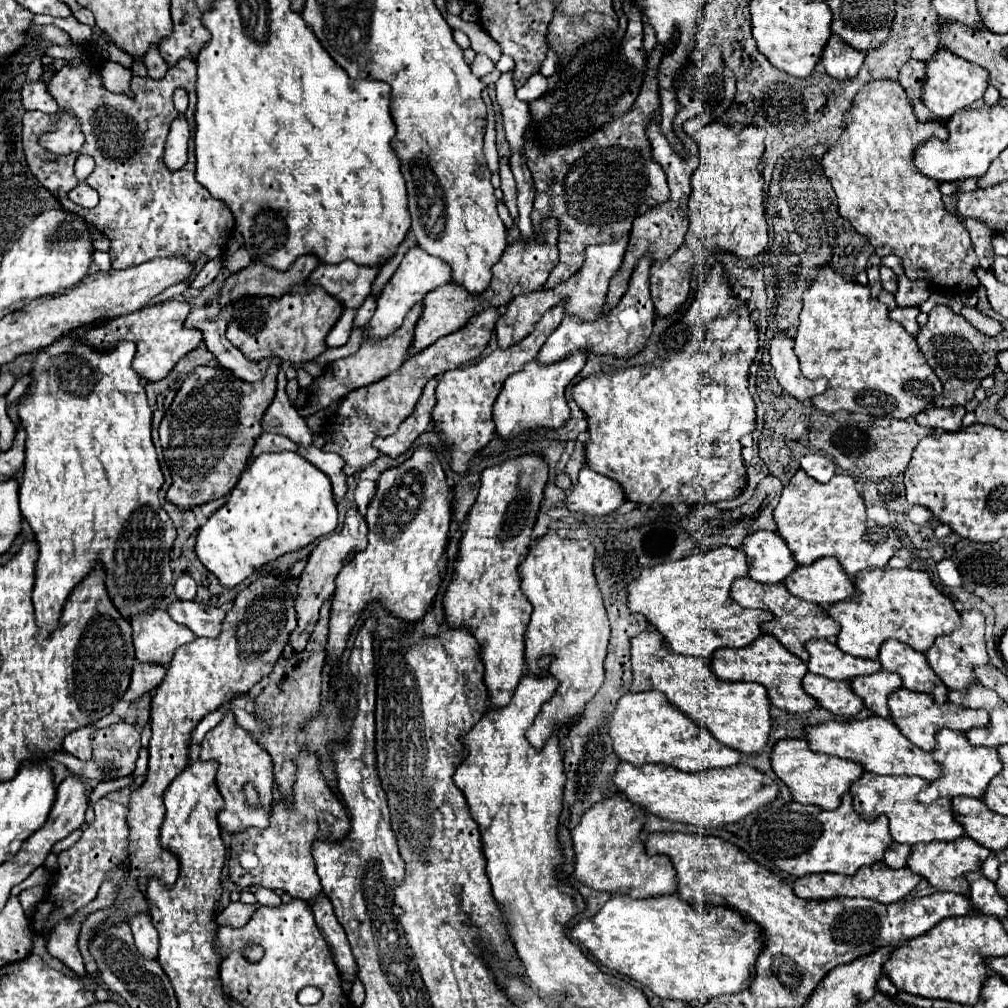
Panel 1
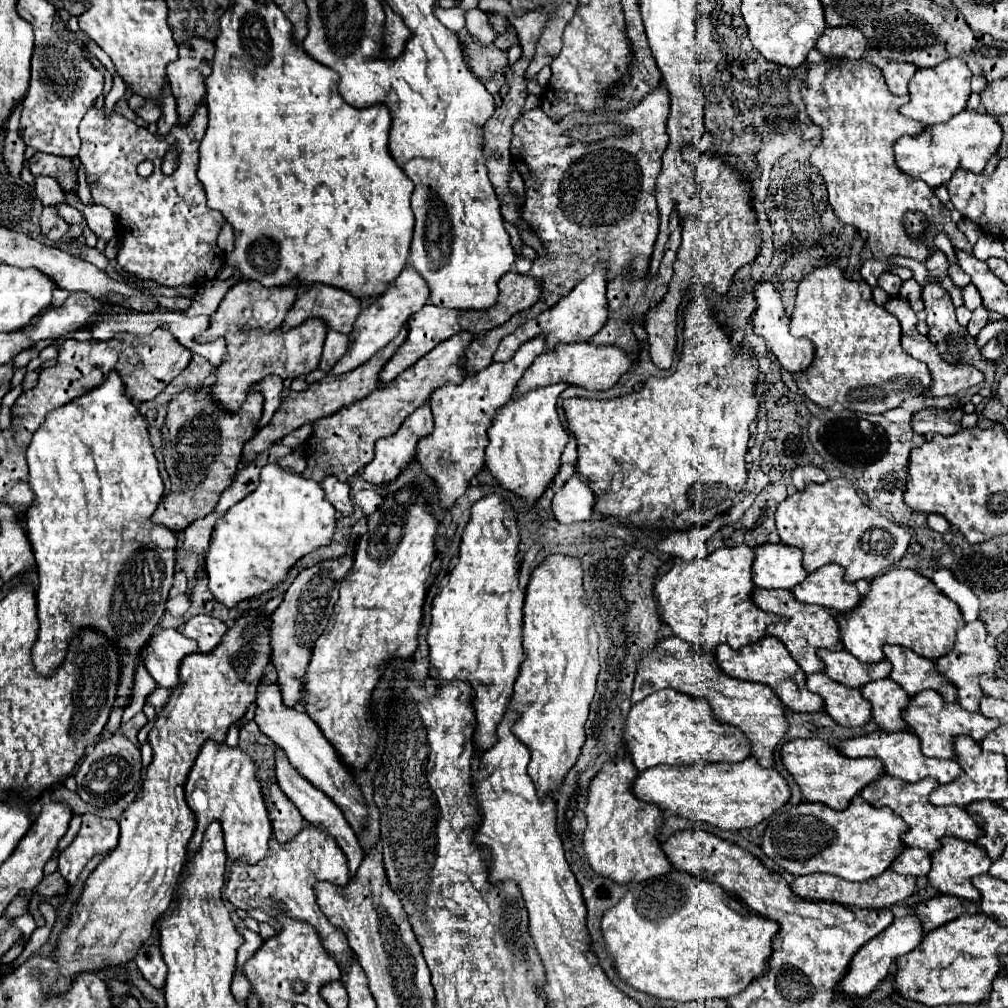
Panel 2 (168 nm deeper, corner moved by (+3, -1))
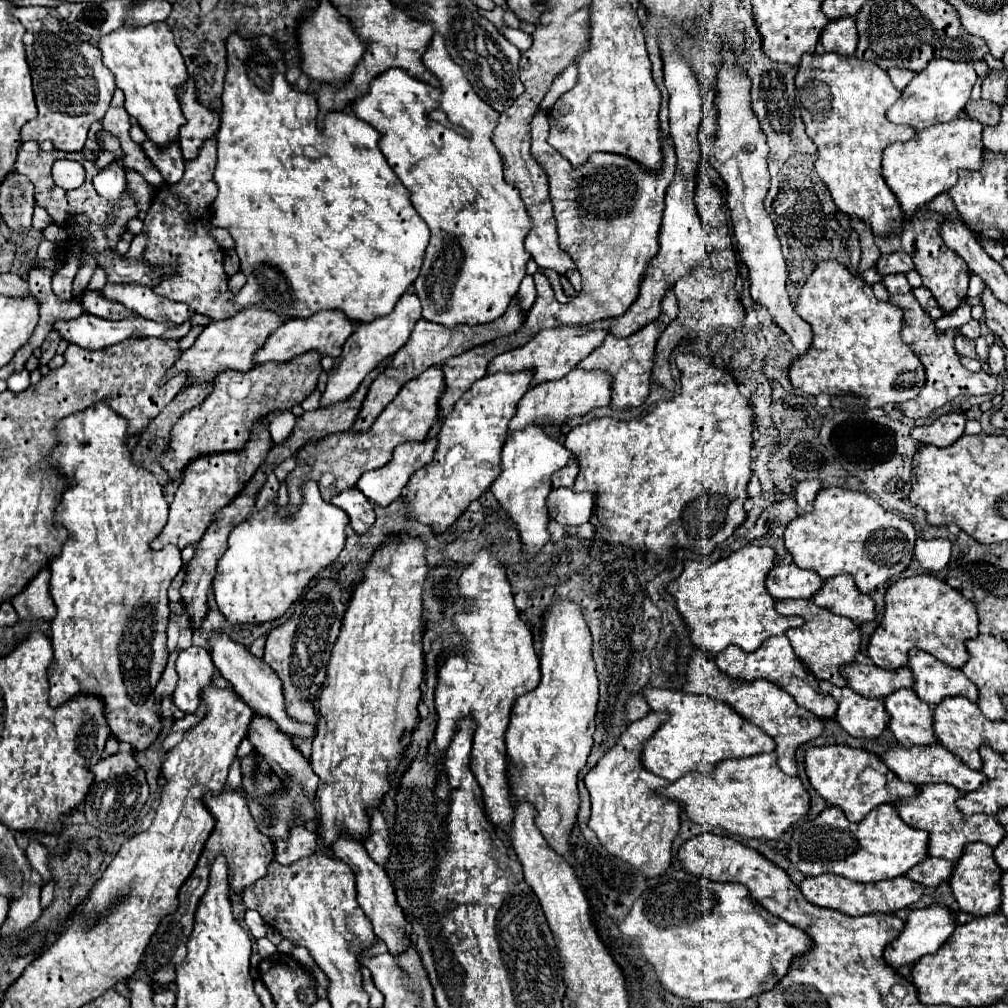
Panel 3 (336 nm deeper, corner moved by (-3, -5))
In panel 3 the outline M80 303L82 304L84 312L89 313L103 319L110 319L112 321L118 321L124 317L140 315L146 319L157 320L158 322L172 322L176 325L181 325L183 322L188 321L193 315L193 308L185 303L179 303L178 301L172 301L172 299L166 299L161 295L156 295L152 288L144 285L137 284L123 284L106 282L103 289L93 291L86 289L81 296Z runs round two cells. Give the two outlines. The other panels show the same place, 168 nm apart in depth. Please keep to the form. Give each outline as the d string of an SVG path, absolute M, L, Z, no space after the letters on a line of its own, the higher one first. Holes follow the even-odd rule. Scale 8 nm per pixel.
M106 282L100 294L106 299L120 303L130 310L158 322L172 322L181 325L193 315L193 308L185 303L156 295L152 288L137 284Z
M90 289L84 291L80 303L84 312L112 321L118 321L135 314L133 311L126 310L126 307L123 307L120 303L106 299L98 291L90 291Z

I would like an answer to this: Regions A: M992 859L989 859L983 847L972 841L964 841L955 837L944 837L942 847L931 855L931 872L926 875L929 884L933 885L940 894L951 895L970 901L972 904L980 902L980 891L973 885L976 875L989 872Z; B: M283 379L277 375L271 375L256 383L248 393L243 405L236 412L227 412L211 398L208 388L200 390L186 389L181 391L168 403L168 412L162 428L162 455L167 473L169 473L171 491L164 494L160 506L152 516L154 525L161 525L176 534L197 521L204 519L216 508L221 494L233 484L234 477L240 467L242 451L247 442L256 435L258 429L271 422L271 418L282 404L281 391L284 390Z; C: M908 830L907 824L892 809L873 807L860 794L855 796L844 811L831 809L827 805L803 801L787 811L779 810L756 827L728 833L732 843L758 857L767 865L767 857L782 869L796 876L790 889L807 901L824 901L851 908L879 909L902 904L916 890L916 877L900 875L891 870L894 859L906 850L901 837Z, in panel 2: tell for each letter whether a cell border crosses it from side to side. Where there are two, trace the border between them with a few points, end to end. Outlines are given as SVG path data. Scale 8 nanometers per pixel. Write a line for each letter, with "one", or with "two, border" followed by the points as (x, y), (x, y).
A: one
B: two, border (252, 390), (260, 392), (263, 399), (263, 409), (257, 424), (258, 428)
C: two, border (889, 868), (877, 876), (859, 881), (847, 880), (828, 872), (810, 872), (796, 877)

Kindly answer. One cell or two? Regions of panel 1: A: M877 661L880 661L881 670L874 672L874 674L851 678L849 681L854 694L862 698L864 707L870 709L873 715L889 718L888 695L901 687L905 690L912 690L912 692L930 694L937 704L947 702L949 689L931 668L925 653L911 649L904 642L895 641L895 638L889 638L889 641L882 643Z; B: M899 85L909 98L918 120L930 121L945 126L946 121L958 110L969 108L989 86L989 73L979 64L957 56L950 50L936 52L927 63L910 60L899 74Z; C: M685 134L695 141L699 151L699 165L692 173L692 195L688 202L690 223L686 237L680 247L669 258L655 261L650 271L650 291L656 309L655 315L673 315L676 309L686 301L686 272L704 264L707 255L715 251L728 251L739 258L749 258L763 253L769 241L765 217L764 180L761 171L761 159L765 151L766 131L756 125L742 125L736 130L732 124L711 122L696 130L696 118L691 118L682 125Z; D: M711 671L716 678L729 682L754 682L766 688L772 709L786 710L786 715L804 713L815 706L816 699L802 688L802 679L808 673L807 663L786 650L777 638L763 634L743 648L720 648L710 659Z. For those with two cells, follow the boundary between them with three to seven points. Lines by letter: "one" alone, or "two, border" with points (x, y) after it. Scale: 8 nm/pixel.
A: two, border (881, 669), (893, 671), (900, 678), (902, 686)
B: two, border (925, 63), (921, 101), (936, 116), (946, 120)
C: one
D: one

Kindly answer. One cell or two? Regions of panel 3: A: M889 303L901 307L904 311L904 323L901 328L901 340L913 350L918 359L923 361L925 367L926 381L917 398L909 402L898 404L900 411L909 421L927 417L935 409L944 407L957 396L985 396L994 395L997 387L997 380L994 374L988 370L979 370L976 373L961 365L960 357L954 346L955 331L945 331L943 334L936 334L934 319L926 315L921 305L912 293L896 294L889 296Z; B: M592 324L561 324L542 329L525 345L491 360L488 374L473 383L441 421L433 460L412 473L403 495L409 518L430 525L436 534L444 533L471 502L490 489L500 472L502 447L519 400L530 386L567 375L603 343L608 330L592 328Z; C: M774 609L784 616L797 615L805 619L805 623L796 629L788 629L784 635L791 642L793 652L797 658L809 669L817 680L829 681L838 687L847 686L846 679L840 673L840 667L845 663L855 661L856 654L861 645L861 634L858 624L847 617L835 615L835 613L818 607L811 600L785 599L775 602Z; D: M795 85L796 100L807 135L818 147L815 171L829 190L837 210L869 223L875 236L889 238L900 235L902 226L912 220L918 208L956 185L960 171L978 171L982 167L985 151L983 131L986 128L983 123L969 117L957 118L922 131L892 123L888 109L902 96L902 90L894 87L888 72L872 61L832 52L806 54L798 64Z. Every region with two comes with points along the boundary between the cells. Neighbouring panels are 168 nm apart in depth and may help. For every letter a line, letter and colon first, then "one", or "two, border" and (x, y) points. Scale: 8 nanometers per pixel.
A: one
B: two, border (488, 374), (497, 371), (514, 372), (516, 370), (529, 369), (532, 372), (531, 385)
C: one
D: two, border (916, 131), (908, 140), (890, 143), (881, 157), (880, 174), (907, 220)

